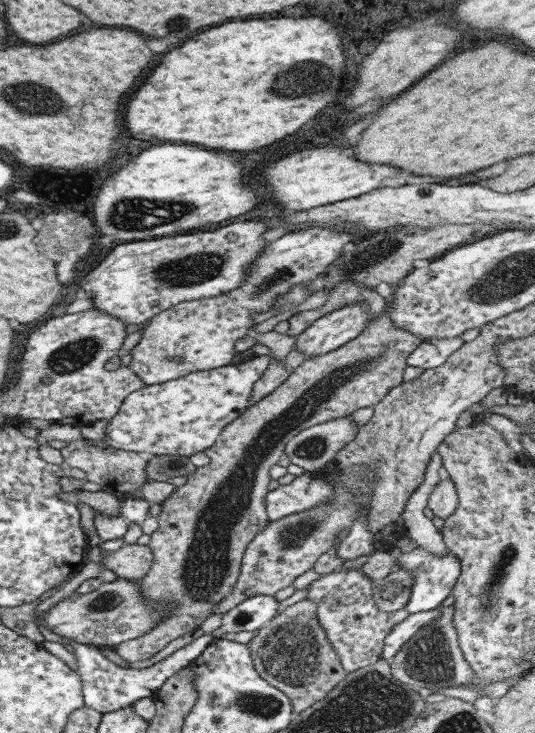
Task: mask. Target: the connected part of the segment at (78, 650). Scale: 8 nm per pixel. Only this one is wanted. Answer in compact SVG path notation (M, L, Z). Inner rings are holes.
M202 635L194 639L188 645L176 650L172 655L166 657L154 665L141 669L120 668L117 664L103 657L101 650L96 645L76 642L74 639L64 637L68 646L74 648L74 654L78 664L77 673L82 681L82 692L85 705L93 708L103 715L121 708L126 708L144 697L151 697L155 694L165 680L176 674L180 669L185 668L213 641L215 638L210 635Z

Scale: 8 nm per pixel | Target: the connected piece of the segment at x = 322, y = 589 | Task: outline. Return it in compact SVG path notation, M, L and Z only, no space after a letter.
M341 568L322 574L320 579L309 584L306 598L317 604L321 628L348 673L378 662L384 639L390 634L392 627L409 615L406 608L390 612L380 610L373 599L373 584L374 581L364 576L361 569L341 571Z

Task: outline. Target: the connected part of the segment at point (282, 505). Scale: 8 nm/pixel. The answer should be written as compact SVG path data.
M306 471L290 484L279 485L270 491L266 497L265 511L269 521L276 522L284 516L292 516L321 504L327 505L332 497L333 488Z

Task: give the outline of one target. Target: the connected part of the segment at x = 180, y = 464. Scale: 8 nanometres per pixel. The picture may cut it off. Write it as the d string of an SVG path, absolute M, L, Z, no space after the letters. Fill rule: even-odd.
M154 455L147 461L145 473L148 478L158 482L173 482L179 476L191 475L197 467L190 461L190 457L168 455Z

